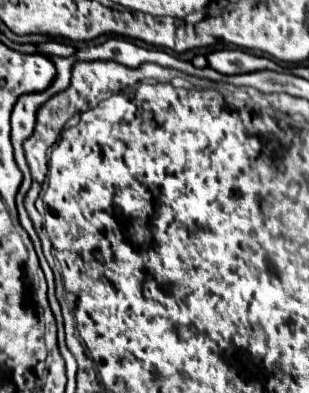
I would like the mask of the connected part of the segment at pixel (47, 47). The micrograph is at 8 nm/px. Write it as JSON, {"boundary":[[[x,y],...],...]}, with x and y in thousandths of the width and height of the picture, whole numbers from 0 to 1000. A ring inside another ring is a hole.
{"boundary":[[[159,102],[159,107],[120,112],[120,117],[113,117],[113,132],[146,137],[146,142],[204,142],[204,148],[210,148],[210,142],[236,142],[236,132],[249,132],[249,122],[243,122],[236,112]]]}

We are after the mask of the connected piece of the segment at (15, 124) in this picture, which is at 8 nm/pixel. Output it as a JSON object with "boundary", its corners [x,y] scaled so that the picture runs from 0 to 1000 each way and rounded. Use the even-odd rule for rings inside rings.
{"boundary":[[[36,285],[36,361],[74,366],[107,341],[113,285]]]}

